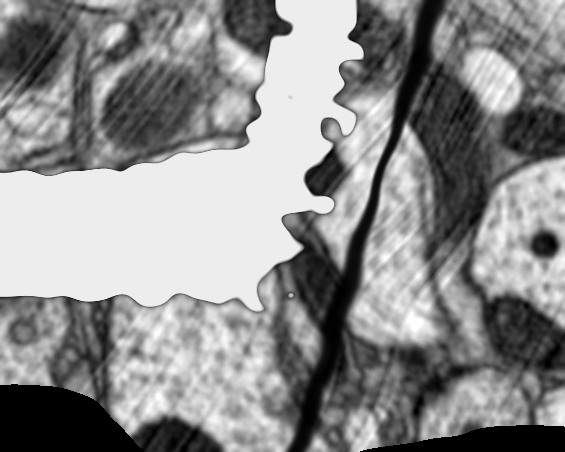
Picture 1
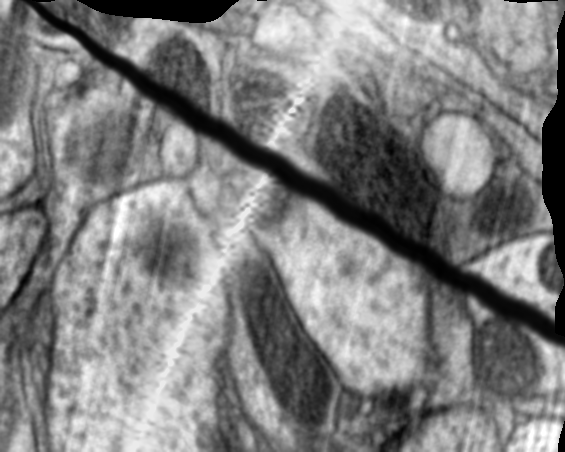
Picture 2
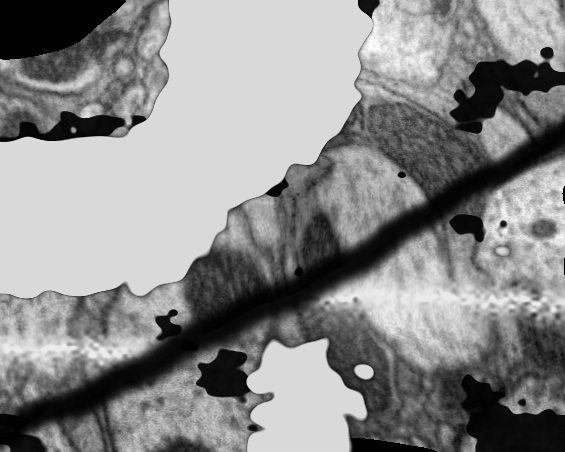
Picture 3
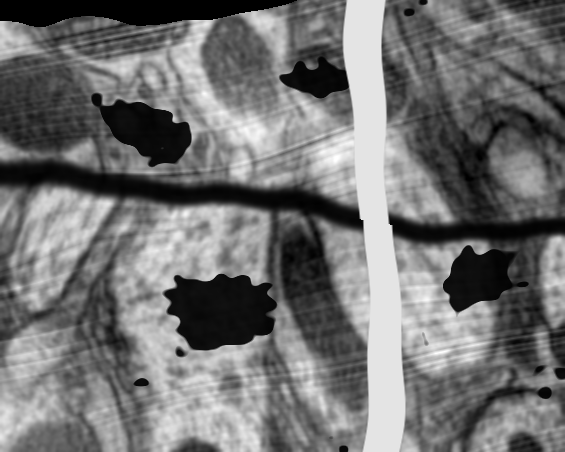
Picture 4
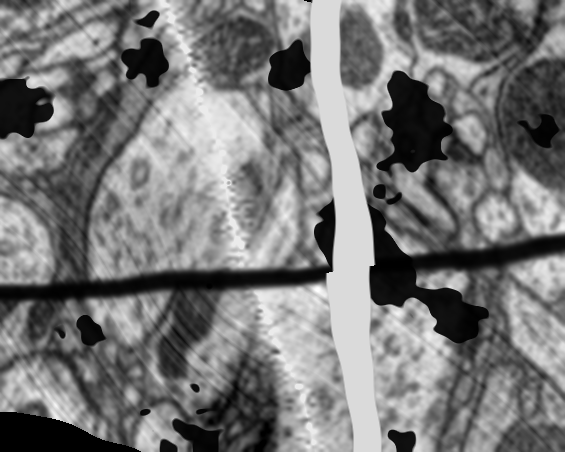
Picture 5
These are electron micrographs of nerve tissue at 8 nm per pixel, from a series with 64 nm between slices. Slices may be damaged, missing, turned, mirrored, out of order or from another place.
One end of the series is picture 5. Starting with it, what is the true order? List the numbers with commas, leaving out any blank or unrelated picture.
5, 4, 2, 1, 3

